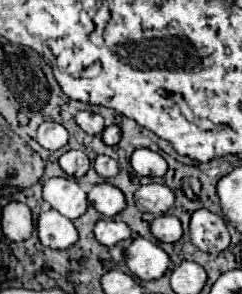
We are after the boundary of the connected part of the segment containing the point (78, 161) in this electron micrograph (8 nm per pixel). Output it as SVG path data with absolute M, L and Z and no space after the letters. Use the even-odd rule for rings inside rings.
M66 151L60 157L60 167L66 171L66 175L70 179L80 179L86 175L90 161L84 151Z

